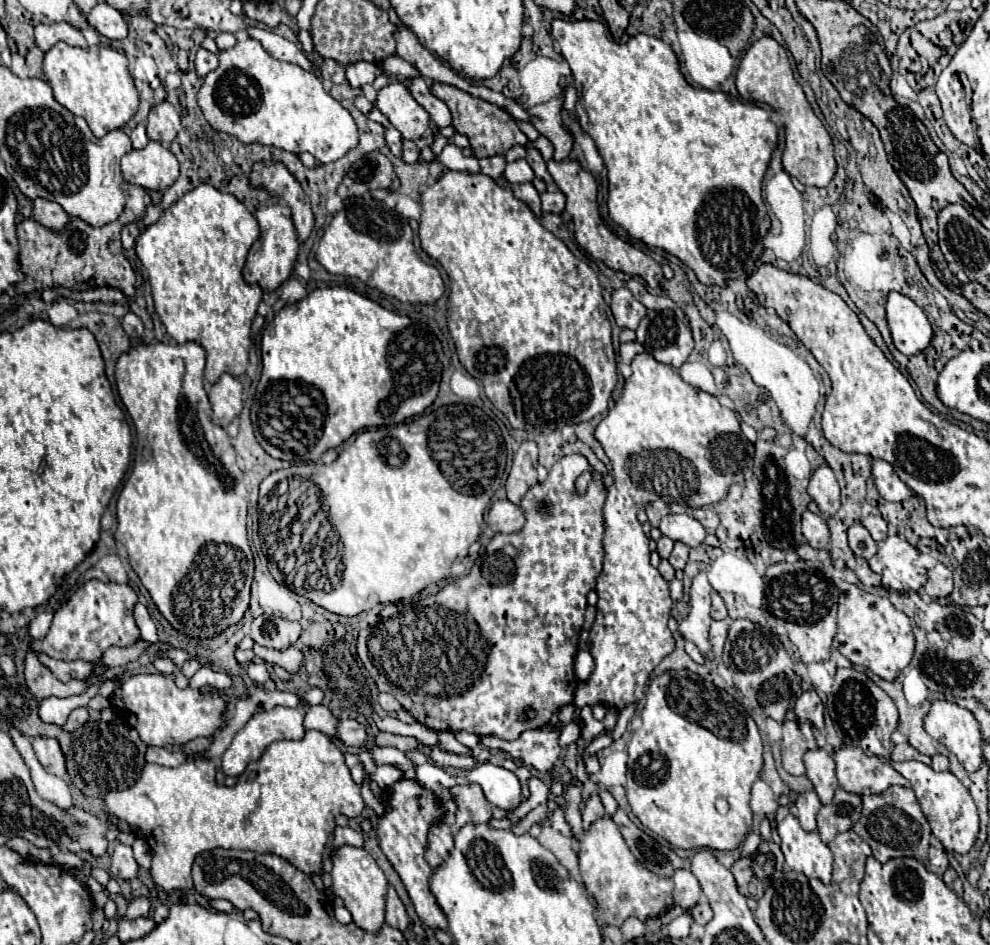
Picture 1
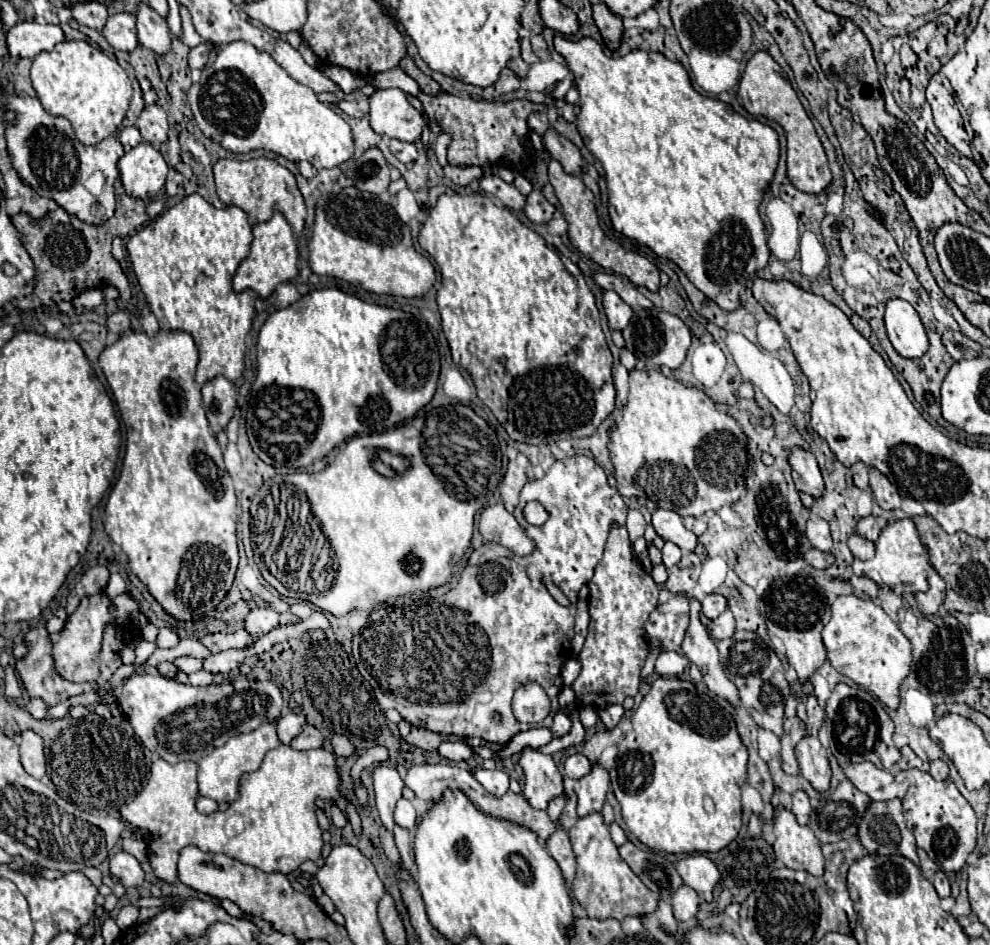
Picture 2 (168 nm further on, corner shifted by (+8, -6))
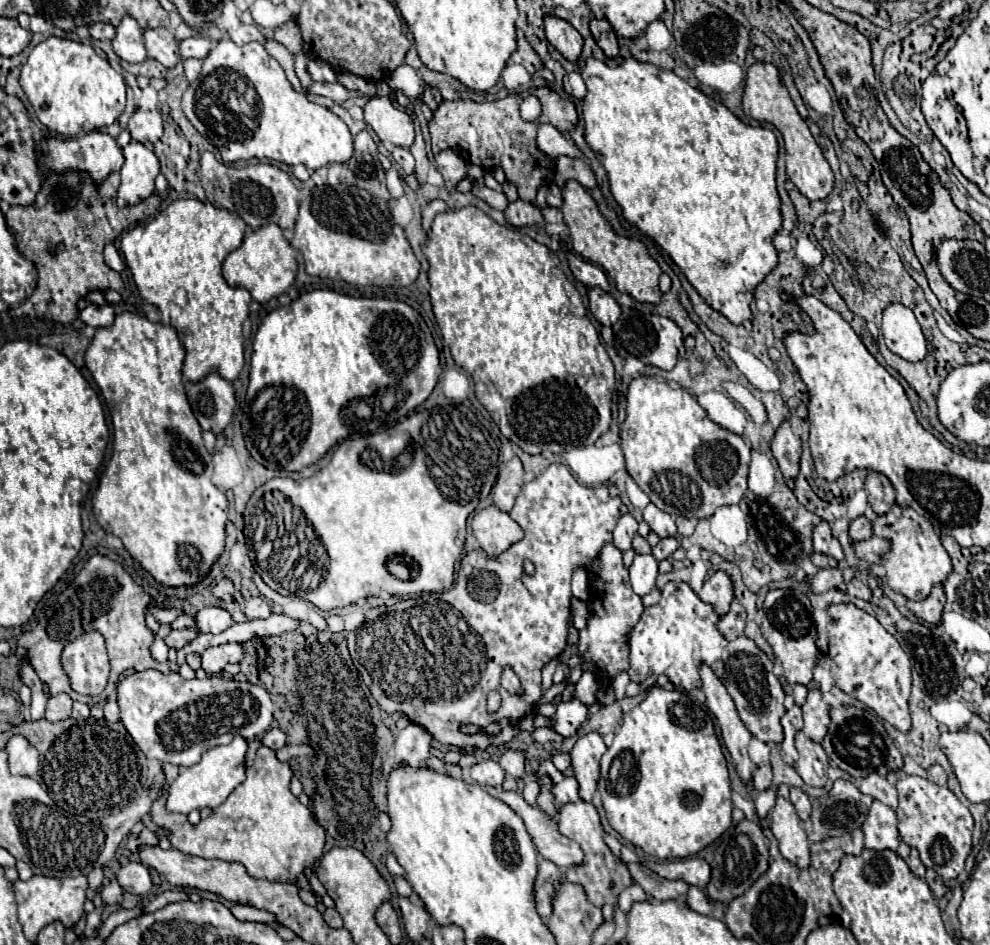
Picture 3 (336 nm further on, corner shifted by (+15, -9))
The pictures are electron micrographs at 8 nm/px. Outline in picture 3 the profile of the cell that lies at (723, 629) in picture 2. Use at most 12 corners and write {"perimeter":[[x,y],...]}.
{"perimeter":[[732,602],[728,614],[718,620],[718,630],[726,640],[744,634],[746,612]]}

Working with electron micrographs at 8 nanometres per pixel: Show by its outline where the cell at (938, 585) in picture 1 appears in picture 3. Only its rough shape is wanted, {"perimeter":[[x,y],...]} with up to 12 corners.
{"perimeter":[[934,586],[926,600],[908,600],[908,610],[920,620],[940,622],[944,588]]}

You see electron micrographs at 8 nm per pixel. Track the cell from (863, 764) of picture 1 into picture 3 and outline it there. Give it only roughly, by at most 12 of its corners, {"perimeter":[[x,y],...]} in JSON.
{"perimeter":[[880,774],[860,780],[862,794],[898,808],[896,788]]}

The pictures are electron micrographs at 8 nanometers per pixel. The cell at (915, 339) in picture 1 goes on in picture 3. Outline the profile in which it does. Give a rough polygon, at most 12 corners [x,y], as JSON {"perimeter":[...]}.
{"perimeter":[[902,304],[884,310],[882,336],[908,362],[926,356],[914,312]]}

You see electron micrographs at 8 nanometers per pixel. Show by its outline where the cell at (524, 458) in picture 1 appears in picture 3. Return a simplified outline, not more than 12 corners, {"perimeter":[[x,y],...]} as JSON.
{"perimeter":[[520,458],[500,468],[494,504],[510,512],[524,486]]}

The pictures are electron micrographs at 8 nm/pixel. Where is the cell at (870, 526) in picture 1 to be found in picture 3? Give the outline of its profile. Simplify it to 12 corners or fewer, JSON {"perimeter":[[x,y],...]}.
{"perimeter":[[866,516],[852,520],[850,538],[868,540],[872,524]]}

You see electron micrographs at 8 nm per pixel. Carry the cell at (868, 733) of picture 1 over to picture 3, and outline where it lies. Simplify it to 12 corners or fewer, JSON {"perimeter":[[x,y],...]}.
{"perimeter":[[830,708],[822,740],[856,780],[902,768],[902,754],[868,708]]}

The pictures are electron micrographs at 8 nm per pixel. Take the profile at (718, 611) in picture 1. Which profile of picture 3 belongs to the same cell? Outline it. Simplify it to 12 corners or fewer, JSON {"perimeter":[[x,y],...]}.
{"perimeter":[[714,572],[698,598],[718,616],[728,612],[734,598],[732,582]]}

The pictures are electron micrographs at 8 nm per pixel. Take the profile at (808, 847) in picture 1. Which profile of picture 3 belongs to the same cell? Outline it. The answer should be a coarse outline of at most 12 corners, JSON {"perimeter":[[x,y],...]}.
{"perimeter":[[778,798],[772,834],[780,854],[810,866],[810,842],[790,800]]}

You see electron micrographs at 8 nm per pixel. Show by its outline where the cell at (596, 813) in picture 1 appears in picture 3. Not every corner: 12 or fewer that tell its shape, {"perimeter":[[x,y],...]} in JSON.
{"perimeter":[[596,732],[570,752],[580,800],[592,802],[606,746]]}

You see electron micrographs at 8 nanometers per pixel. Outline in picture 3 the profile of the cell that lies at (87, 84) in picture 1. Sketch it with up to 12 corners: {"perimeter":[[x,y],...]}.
{"perimeter":[[56,36],[22,66],[38,120],[64,138],[110,126],[126,82]]}

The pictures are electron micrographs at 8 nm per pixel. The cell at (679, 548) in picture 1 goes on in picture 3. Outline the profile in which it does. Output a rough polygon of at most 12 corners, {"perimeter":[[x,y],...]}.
{"perimeter":[[662,538],[652,548],[658,562],[668,560],[678,546],[674,538]]}

